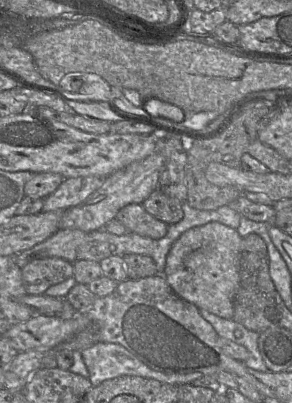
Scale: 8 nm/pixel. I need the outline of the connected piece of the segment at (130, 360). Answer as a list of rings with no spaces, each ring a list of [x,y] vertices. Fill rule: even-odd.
[[[96,342],[81,351],[88,370],[88,379],[93,386],[119,376],[140,376],[163,383],[184,385],[192,384],[180,375],[166,375],[148,367],[133,353],[117,343]]]

